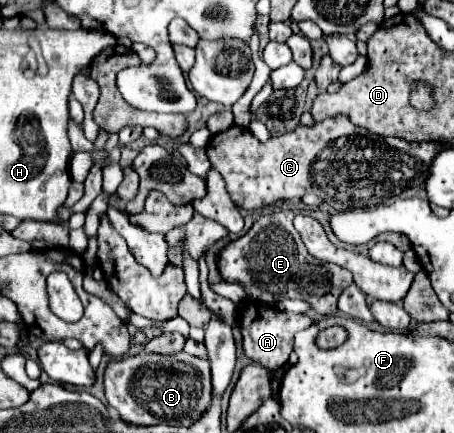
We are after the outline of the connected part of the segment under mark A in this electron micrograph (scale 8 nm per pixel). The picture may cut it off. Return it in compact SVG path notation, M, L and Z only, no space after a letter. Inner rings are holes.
M248 303L240 317L240 331L242 331L242 343L244 343L244 355L252 359L254 363L260 363L268 369L280 369L284 363L288 363L288 357L292 353L294 335L300 329L310 327L314 321L308 315L296 315L288 311L280 311L272 305L260 305L260 303Z

